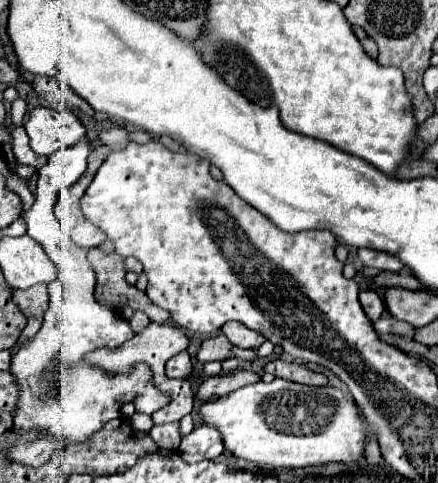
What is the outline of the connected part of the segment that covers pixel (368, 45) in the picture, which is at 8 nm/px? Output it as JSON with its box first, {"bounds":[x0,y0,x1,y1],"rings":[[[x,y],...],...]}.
{"bounds":[353,26,377,58],"rings":[[[353,26],[353,32],[355,32],[355,36],[359,38],[359,42],[363,44],[363,50],[365,50],[371,58],[377,58],[377,46],[375,46],[375,42],[373,42],[371,38],[367,38],[367,34],[363,32],[363,28]]]}

